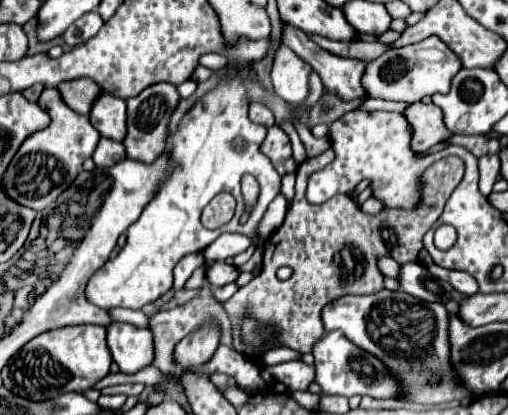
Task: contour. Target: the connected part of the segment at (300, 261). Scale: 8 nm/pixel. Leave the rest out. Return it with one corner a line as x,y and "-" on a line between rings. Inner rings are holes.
327,149
317,157
307,157
297,167
293,205
285,223
263,245
265,253
261,273
223,303
231,319
233,345
239,353
251,355
239,339
239,317
243,317
243,313
255,315
261,323
267,321
279,325
279,339
275,339
275,343
267,343
267,351
287,346
299,353
311,353
315,341
319,341
325,333
321,319
323,307
343,295
369,295
385,289
383,273
377,267
381,257
393,257
399,263
417,261
423,247
423,235
439,219
447,197
463,177
463,161
459,157
445,157
433,163
423,175
423,199
415,211
383,209
379,215
367,215
351,201
349,195
335,195
321,205
311,205
305,199
307,177
329,165
333,157
333,151
-
283,265
293,269
293,275
287,281
277,279
277,269

